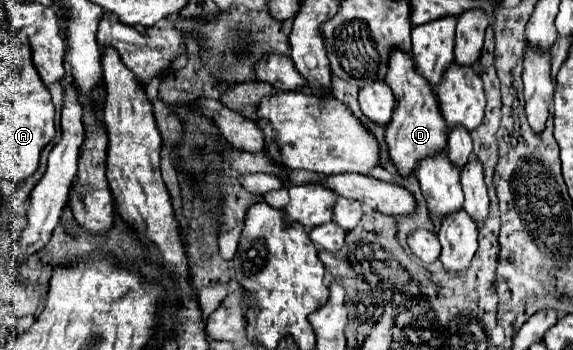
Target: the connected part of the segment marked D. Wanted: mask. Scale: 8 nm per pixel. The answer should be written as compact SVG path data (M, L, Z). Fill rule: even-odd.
M392 52L390 64L388 64L388 74L386 74L386 84L392 88L394 98L396 98L396 108L392 114L392 120L386 126L386 144L388 144L388 156L398 168L400 176L410 176L418 164L446 148L448 134L446 134L446 124L442 122L442 114L436 102L436 96L418 76L412 68L412 56L406 52Z

